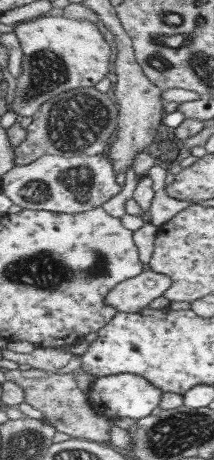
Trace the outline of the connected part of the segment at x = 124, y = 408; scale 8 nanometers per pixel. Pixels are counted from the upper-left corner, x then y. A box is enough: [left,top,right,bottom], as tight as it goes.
[88,373,163,421]

